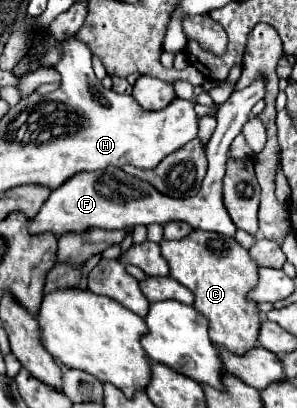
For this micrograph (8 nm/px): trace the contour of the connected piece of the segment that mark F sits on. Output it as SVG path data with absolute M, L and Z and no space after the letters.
M255 78L247 88L237 90L231 94L231 98L219 106L217 112L217 128L205 148L209 170L203 178L201 190L193 198L167 198L161 196L151 184L145 184L143 180L137 180L133 176L127 176L121 168L109 166L101 172L81 172L81 176L73 176L69 184L63 184L63 188L57 188L49 194L47 202L41 206L39 214L29 224L29 234L45 234L51 232L57 238L63 234L83 234L91 228L101 230L119 230L119 228L133 228L133 226L149 226L149 224L167 224L167 222L187 222L193 230L207 230L217 232L223 236L235 236L237 228L233 220L227 214L227 208L223 204L223 176L225 176L225 164L229 154L229 144L233 138L241 132L241 126L245 120L249 120L251 108L255 102L265 98L265 78Z

